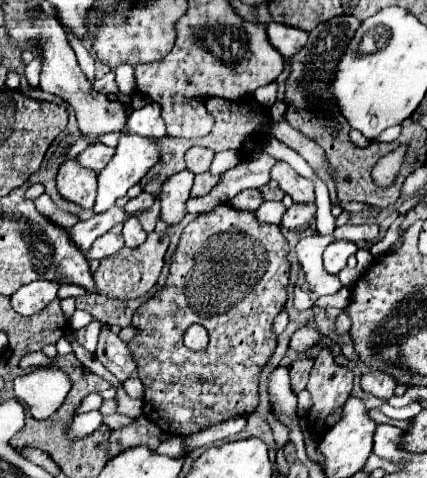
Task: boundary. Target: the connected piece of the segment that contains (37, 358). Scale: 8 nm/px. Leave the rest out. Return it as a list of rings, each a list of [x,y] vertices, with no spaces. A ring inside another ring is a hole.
[[[36,351],[36,353],[30,353],[28,357],[24,357],[20,361],[20,367],[24,369],[30,369],[30,367],[48,367],[52,361],[42,353],[42,351]]]

